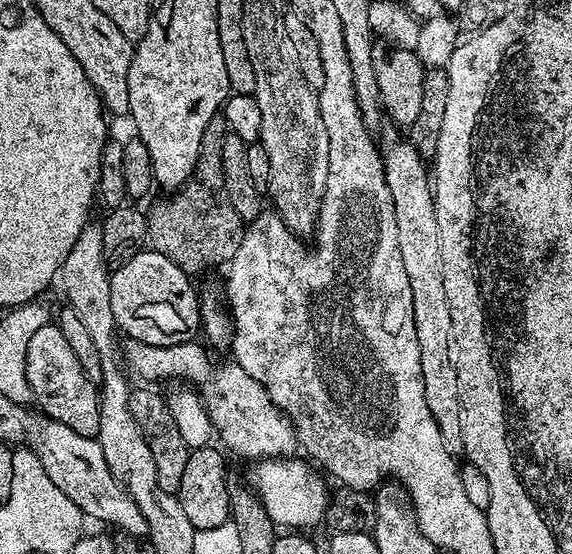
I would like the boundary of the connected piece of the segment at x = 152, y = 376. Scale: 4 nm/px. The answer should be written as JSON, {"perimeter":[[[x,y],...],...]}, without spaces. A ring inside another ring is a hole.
{"perimeter":[[[197,339],[171,347],[130,340],[126,340],[123,345],[123,361],[134,378],[142,377],[145,380],[142,382],[157,383],[153,381],[169,381],[174,377],[177,380],[174,382],[188,383],[200,393],[216,436],[219,441],[221,437],[220,444],[230,454],[238,453],[241,457],[249,457],[248,459],[294,456],[299,449],[297,430],[286,419],[281,409],[275,407],[271,395],[267,395],[265,388],[255,383],[255,379],[251,379],[251,375],[247,375],[247,371],[243,371],[243,367],[239,367],[236,361],[226,359],[220,365],[219,362],[213,361],[212,355],[214,356]]]}

